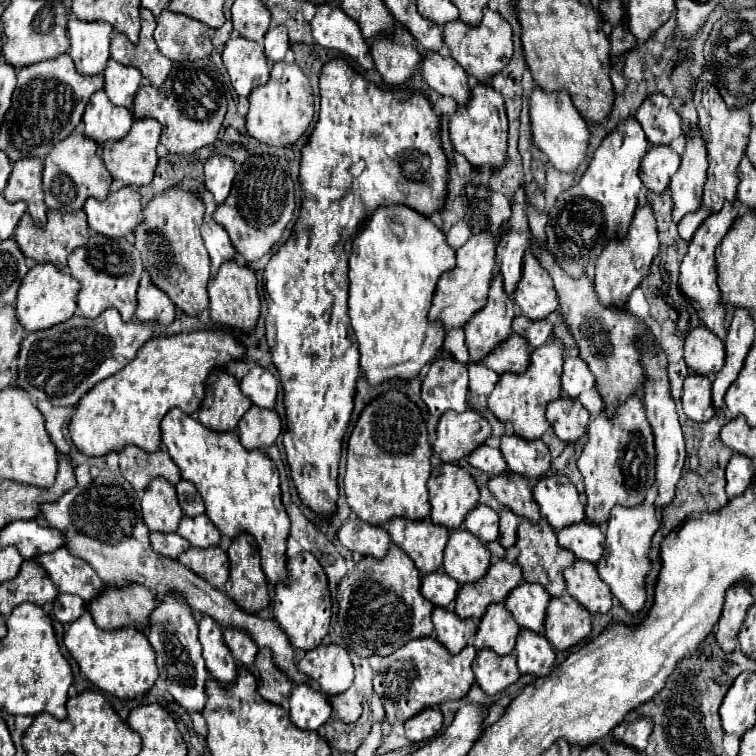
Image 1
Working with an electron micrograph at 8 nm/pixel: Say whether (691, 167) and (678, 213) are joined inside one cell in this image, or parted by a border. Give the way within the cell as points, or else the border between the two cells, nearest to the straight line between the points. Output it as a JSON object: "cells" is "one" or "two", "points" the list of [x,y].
{"cells":"one","points":[[679,213]]}

